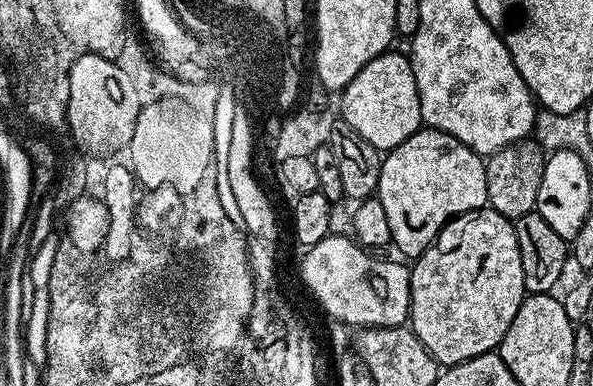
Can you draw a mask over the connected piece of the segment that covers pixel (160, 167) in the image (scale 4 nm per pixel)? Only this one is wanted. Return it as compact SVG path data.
M181 95L160 97L142 104L127 148L127 159L136 180L146 190L167 186L176 194L187 197L202 181L205 168L216 154L214 127L212 120L196 109Z

